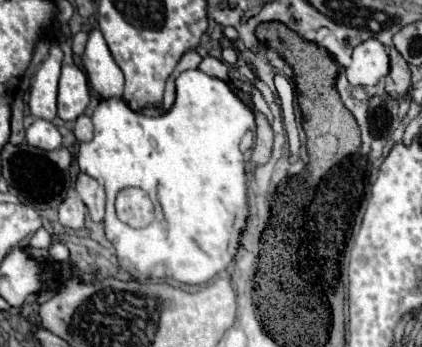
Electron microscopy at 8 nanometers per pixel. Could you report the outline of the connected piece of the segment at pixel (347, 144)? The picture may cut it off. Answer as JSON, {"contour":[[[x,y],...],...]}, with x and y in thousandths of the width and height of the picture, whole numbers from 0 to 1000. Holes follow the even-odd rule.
{"contour":[[[637,61],[618,66],[604,89],[609,112],[647,135],[656,153],[671,159],[671,170],[694,193],[699,205],[699,239],[704,239],[704,268],[709,268],[709,308],[718,326],[718,372],[727,383],[727,441],[732,441],[732,470],[770,470],[789,476],[808,464],[813,452],[832,447],[836,435],[851,429],[855,418],[855,383],[851,360],[836,337],[836,326],[813,303],[803,262],[794,251],[799,210],[803,210],[803,182],[784,164],[784,153],[742,124],[723,118],[709,107],[699,89],[690,89],[680,72],[661,61]],[[775,424],[794,424],[794,441],[765,441]]]}

